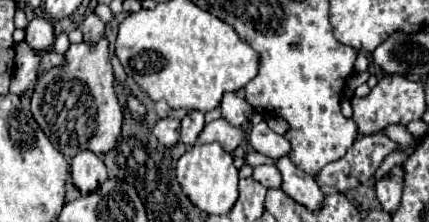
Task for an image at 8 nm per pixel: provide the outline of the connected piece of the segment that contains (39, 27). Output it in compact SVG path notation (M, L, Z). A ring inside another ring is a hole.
M34 17L26 27L26 43L36 49L48 49L54 43L54 23L48 17Z

